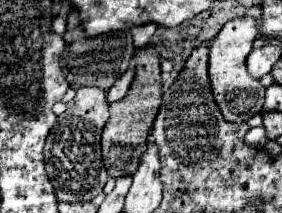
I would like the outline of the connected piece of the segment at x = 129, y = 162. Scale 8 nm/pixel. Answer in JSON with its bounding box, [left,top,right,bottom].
[101,46,161,178]

